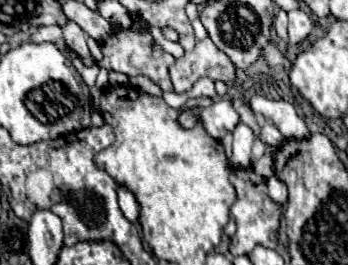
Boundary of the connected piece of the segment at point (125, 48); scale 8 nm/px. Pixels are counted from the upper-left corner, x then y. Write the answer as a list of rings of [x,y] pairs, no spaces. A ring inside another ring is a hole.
[[[114,31],[110,35],[110,39],[106,43],[102,43],[102,53],[104,53],[104,59],[100,61],[100,67],[106,67],[108,71],[110,69],[122,71],[128,77],[144,75],[144,77],[152,79],[158,87],[162,87],[162,91],[174,91],[174,87],[168,79],[168,67],[174,61],[174,57],[164,53],[160,47],[154,47],[150,35],[146,35],[142,31]]]

